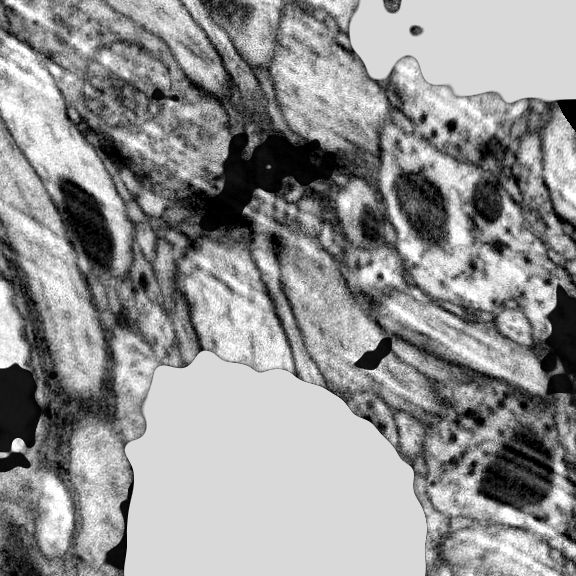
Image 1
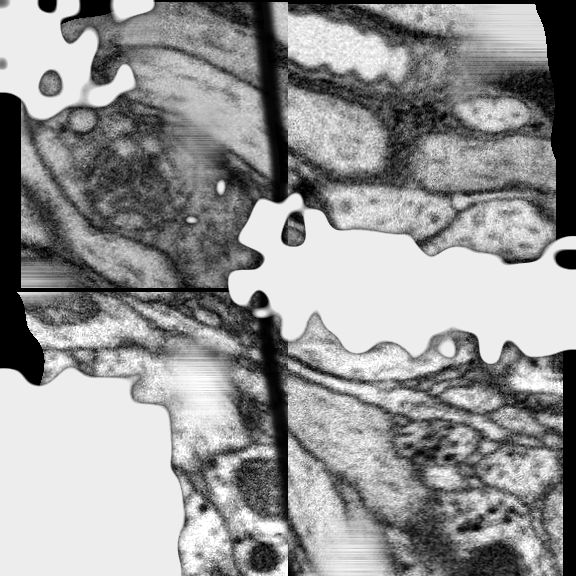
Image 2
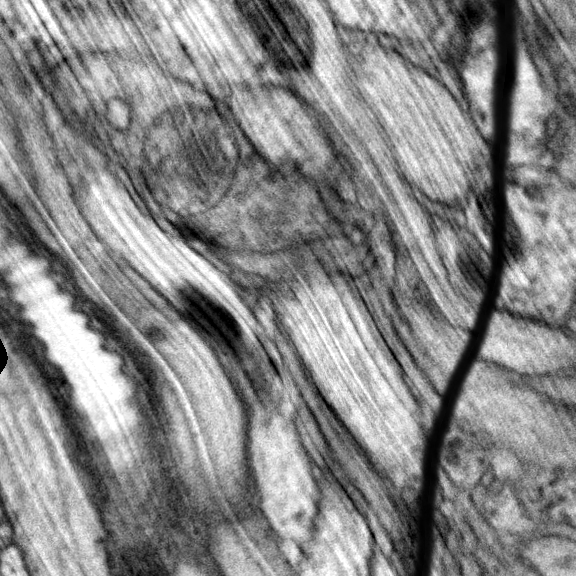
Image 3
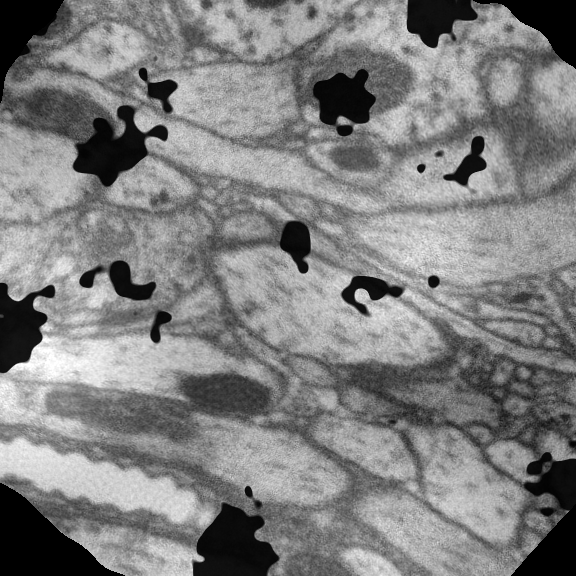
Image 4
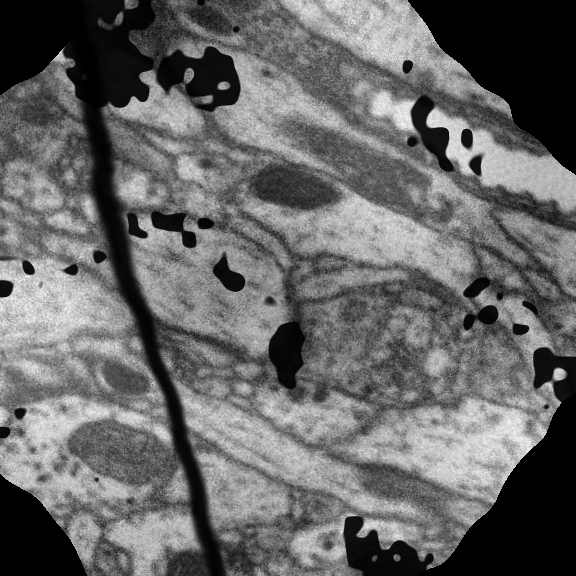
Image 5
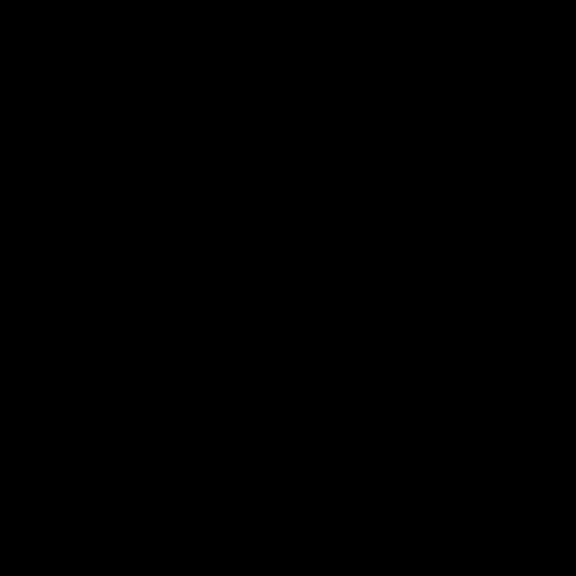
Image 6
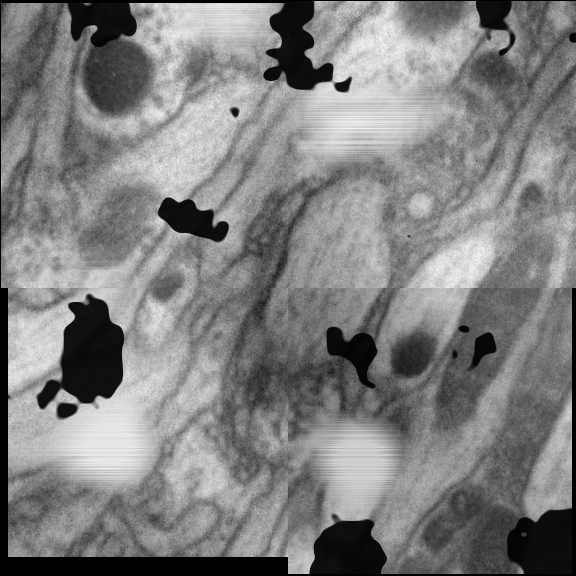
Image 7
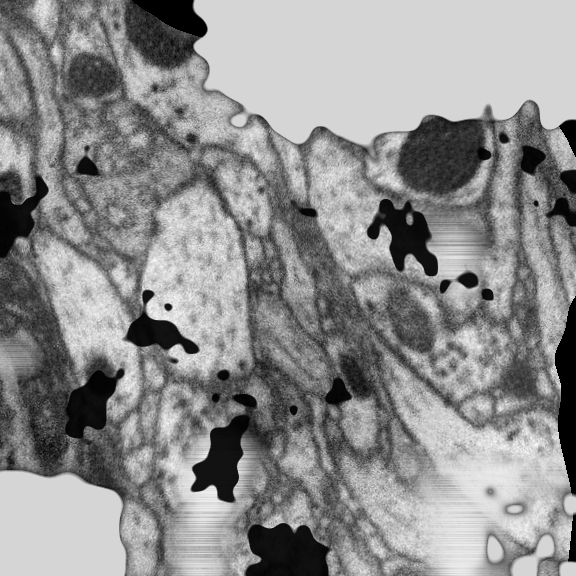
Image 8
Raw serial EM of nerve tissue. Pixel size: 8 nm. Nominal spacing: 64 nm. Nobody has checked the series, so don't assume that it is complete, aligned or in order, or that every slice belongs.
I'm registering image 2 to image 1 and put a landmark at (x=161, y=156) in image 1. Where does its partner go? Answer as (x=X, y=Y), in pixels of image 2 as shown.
(x=227, y=216)

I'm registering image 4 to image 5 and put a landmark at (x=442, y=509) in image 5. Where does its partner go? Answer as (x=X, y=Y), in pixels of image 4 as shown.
(x=20, y=94)

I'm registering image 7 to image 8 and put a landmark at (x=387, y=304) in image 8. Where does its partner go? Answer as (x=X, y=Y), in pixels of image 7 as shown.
(x=133, y=226)

